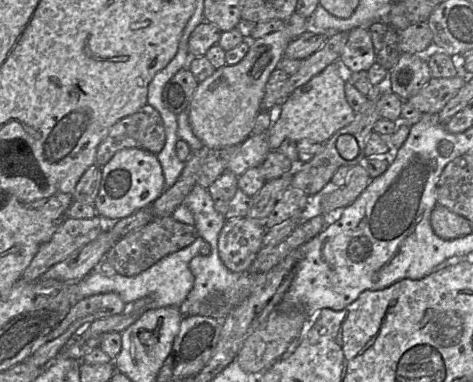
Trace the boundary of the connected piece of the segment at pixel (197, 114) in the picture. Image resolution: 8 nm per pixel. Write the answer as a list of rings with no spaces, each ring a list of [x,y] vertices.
[[[284,28],[250,40],[249,51],[240,62],[216,69],[210,77],[198,84],[188,106],[188,114],[194,135],[205,147],[216,150],[239,145],[253,134],[269,76],[292,40]]]

